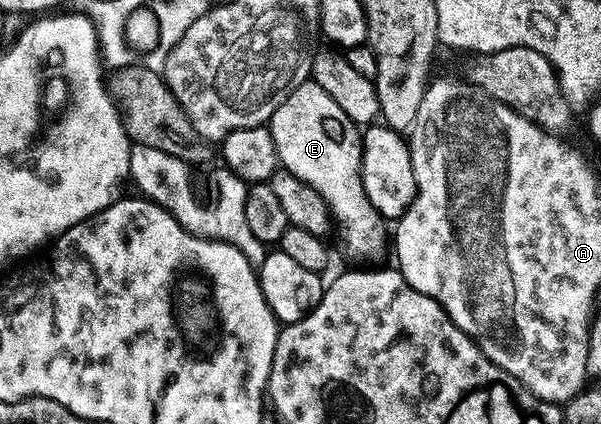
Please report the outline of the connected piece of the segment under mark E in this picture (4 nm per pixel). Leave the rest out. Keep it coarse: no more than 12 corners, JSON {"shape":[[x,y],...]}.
{"shape":[[313,82],[268,125],[350,260],[388,244],[362,181],[362,136]]}

